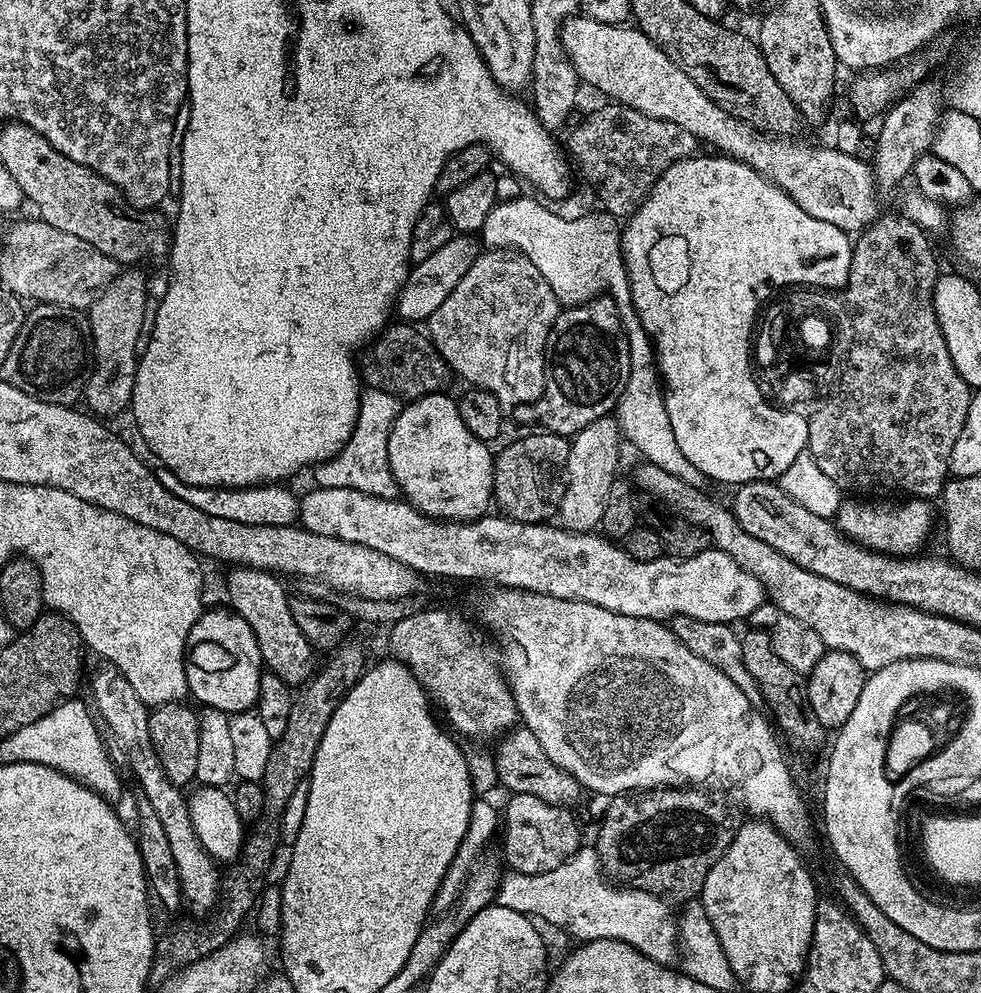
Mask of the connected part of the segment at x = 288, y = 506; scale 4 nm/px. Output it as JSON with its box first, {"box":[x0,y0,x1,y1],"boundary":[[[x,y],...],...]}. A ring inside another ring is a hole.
{"box":[154,466,299,526],"boundary":[[[163,466],[157,467],[154,474],[158,478],[158,482],[171,494],[211,516],[228,518],[228,520],[250,525],[274,526],[289,526],[295,523],[299,517],[299,499],[297,495],[294,496],[284,489],[284,486],[278,484],[245,489],[204,488],[194,487],[182,482],[169,468]]]}

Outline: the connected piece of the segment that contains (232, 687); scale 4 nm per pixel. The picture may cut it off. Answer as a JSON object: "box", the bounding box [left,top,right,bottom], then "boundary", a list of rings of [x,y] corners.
{"box":[186,610,262,714],"boundary":[[[231,610],[225,612],[201,611],[198,622],[188,635],[186,649],[186,682],[191,699],[196,699],[204,708],[217,708],[223,712],[233,714],[251,709],[260,698],[260,678],[262,675],[262,661],[260,659],[260,647],[256,641],[256,635],[250,630],[250,626],[240,616]]]}

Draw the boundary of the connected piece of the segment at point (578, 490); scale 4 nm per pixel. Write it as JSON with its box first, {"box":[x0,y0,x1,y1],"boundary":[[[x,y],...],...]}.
{"box":[558,415,622,534],"boundary":[[[611,415],[590,422],[590,426],[571,437],[564,497],[558,513],[559,523],[567,531],[592,534],[600,528],[600,519],[610,498],[610,486],[618,479],[616,462],[620,458],[620,444],[622,445],[620,426]]]}

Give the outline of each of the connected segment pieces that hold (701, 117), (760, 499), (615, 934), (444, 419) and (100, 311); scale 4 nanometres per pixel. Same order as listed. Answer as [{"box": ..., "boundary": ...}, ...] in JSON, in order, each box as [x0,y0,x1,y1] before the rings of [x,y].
[{"box":[559,14,873,234],"boundary":[[[571,14],[559,25],[559,37],[565,55],[583,83],[596,86],[609,101],[630,107],[641,117],[672,122],[675,126],[689,131],[701,145],[709,144],[712,147],[709,149],[750,165],[768,183],[780,188],[791,200],[798,202],[798,206],[802,206],[802,210],[806,210],[810,218],[822,218],[822,222],[830,222],[849,234],[859,233],[873,219],[872,169],[867,163],[860,161],[859,155],[842,154],[834,146],[807,148],[804,144],[790,140],[794,138],[781,138],[764,130],[754,133],[750,130],[750,123],[738,116],[729,119],[721,104],[716,104],[706,95],[703,88],[698,87],[678,65],[670,62],[665,52],[635,26],[603,24],[583,14]]]},{"box":[730,480,892,597],"boundary":[[[755,480],[739,485],[735,492],[736,497],[730,501],[730,507],[748,534],[822,578],[830,578],[832,582],[853,588],[855,592],[863,592],[866,596],[888,597],[892,585],[891,559],[849,542],[829,517],[810,514],[806,506],[798,506],[798,502],[794,502],[794,498],[790,498],[790,494],[786,494],[779,483]]]},{"box":[497,847,677,959],"boundary":[[[595,847],[578,848],[576,854],[560,866],[560,870],[532,875],[514,872],[511,875],[499,885],[497,903],[530,918],[542,918],[554,926],[570,923],[568,930],[578,938],[577,941],[624,941],[644,956],[655,959],[648,948],[652,948],[652,944],[660,944],[660,940],[674,940],[677,935],[675,917],[671,916],[661,897],[647,889],[624,889],[607,881]]]},{"box":[390,392,494,522],"boundary":[[[444,392],[405,403],[390,430],[390,470],[403,499],[439,522],[480,519],[493,503],[494,452],[462,422],[460,405]]]},{"box":[83,266,150,416],"boundary":[[[132,266],[121,271],[90,308],[92,325],[90,348],[94,353],[94,371],[87,377],[83,399],[86,404],[88,400],[87,411],[98,416],[116,414],[123,408],[125,411],[132,403],[138,363],[136,343],[139,342],[140,335],[141,340],[145,335],[144,315],[147,312],[149,315],[150,312],[148,280],[139,272],[140,270],[139,267]]]}]

